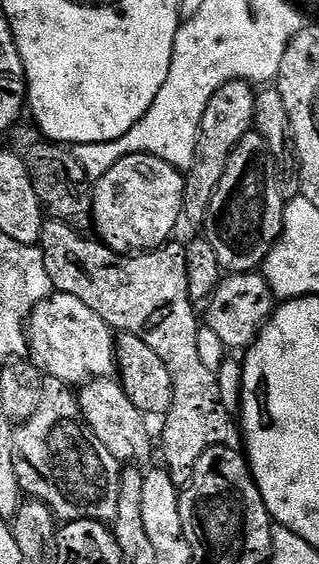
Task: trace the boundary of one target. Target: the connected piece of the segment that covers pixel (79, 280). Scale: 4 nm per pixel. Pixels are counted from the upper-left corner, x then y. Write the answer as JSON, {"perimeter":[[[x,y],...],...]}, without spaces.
{"perimeter":[[[50,218],[42,225],[40,247],[44,254],[46,273],[50,275],[50,283],[57,291],[68,292],[76,298],[83,300],[88,306],[92,306],[92,310],[105,313],[115,325],[117,325],[116,323],[120,324],[121,329],[128,332],[134,332],[138,336],[143,336],[148,342],[148,346],[152,346],[152,350],[156,350],[156,354],[160,354],[164,366],[168,366],[168,370],[172,374],[172,402],[170,408],[164,413],[163,420],[166,421],[162,424],[162,456],[166,459],[166,461],[164,461],[164,467],[166,471],[169,472],[175,484],[179,486],[185,485],[203,449],[217,437],[214,435],[225,426],[226,408],[222,405],[222,388],[218,385],[219,377],[212,370],[208,370],[208,366],[204,366],[204,361],[200,358],[200,353],[196,347],[196,334],[200,327],[200,319],[198,320],[197,314],[194,313],[194,308],[196,308],[195,301],[190,298],[190,279],[186,277],[186,254],[183,245],[181,243],[178,245],[174,244],[175,242],[166,242],[161,246],[155,246],[149,250],[138,250],[133,254],[123,254],[121,251],[111,248],[110,245],[102,243],[101,239],[93,238],[94,240],[89,240],[84,233],[77,232],[70,224],[73,223],[67,222],[62,218]]]}

